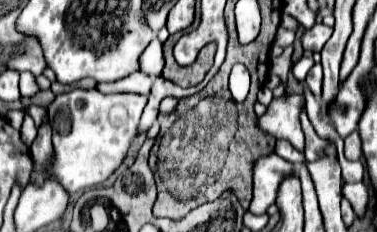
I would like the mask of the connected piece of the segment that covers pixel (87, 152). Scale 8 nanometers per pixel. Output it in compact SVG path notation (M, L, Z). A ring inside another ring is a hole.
M75 88L71 92L59 94L47 108L49 122L53 126L51 166L49 170L41 170L33 164L29 184L41 186L49 176L55 176L67 194L75 194L105 182L123 162L133 138L137 136L137 122L145 102L147 96L141 94L101 94L95 88Z

